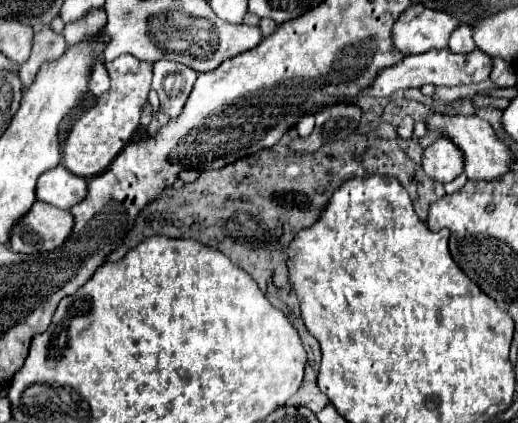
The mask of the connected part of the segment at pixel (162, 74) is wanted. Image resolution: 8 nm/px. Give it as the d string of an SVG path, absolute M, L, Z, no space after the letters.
M158 60L154 64L152 88L160 96L160 112L166 114L168 120L176 120L182 112L192 86L196 82L198 72L186 68L184 64L174 64L170 60Z

